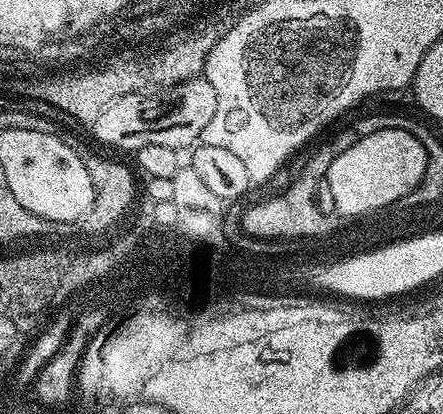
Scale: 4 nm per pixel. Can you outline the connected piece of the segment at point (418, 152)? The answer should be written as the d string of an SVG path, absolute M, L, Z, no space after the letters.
M383 130L365 132L360 135L357 143L331 164L327 179L327 194L333 198L332 209L336 212L348 211L354 214L356 210L379 208L383 202L395 200L400 203L414 188L421 183L425 174L425 149L423 144L405 130Z

